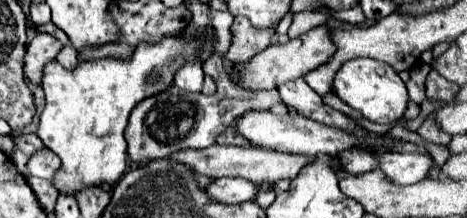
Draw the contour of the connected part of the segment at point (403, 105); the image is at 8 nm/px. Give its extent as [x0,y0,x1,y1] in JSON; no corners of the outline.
[334,58,410,124]

